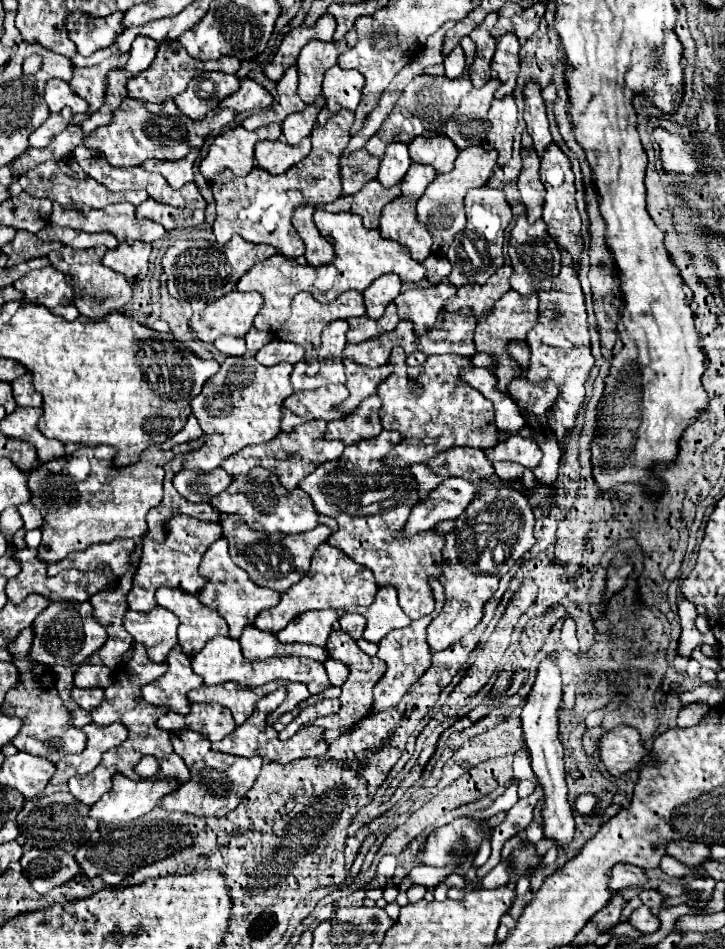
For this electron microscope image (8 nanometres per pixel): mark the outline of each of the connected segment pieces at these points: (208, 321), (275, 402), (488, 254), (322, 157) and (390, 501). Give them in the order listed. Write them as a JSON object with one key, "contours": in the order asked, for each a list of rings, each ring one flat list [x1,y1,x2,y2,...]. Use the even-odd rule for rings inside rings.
{"contours":[[[232,290,224,298,206,304,204,310,194,312,190,318,190,330,202,342,214,342,222,334,244,338,262,304,264,300,258,292,242,294]],[[242,356,238,360,228,358,228,362,222,364,222,370,216,376,212,376,212,380,204,386,202,394,192,400,192,414,198,418,198,422,202,426,202,432,206,434,204,446,198,452,192,452,192,458,196,458,196,466,200,466,202,470,212,470,212,468,220,466,224,458,232,456,234,452,242,450,244,446,262,444,262,442,272,440,280,432,282,404,294,392,294,388,290,384,290,374,292,374,292,364,276,364,276,366,266,368,266,366,258,364,256,358,252,358,252,356],[220,376,244,376,244,386,228,384,230,386,230,394,228,396,220,396,220,392,224,388,224,382,220,380]],[[488,186,472,188,472,192,468,192,468,196,464,198,464,204,466,204,468,224,462,232,456,234,446,254,452,264,452,272,448,280,458,288,464,284,484,284,504,264,504,256,502,256,504,230,512,220,512,210,502,190,494,190]],[[340,110,332,116,324,128,314,126,312,152,294,164,288,172,272,176,260,168,254,168,248,176,234,176,225,169,212,182,212,194,216,200,214,236,220,244,226,244,234,234,252,244,270,244,280,254,298,258,304,254,304,242,290,224,292,212,300,202,334,202,342,196,340,182,340,156,350,140,350,126,354,122,352,110]],[[382,430,376,440,362,440,360,444,352,444,344,450,344,458,316,468,304,480,304,484,300,484,300,488,312,498,314,508,320,514,332,516,338,522,338,530,328,538,328,544,372,570,378,586,394,586,398,592,400,608,410,620,418,620,434,610,434,594,428,578,442,576,444,536,432,530,420,532,420,536,414,536,412,540,396,538,396,532,404,528,412,506,418,502,416,480,412,472,392,468,384,462,388,452,400,442,400,432],[374,518,378,518,376,524,370,524]]]}

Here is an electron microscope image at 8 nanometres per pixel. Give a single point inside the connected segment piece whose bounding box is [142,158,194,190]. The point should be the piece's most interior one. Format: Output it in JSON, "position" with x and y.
{"position":[178,172]}

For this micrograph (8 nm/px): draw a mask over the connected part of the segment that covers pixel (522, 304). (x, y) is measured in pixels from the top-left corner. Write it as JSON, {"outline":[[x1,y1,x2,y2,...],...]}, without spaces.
{"outline":[[508,292,504,294,496,304,494,308,478,320,478,326,476,326,476,336,474,336,474,342,476,342,476,350,478,352,492,352,498,360,496,364,496,378,498,378,498,388,502,392,506,392,506,386,508,382,518,374,518,366,512,362,512,358,506,354,506,344,504,340,500,340,498,336,510,336,510,332,514,330,532,330,532,326,536,324,536,318,538,318,538,296,532,294,532,296,520,296,518,292]]}

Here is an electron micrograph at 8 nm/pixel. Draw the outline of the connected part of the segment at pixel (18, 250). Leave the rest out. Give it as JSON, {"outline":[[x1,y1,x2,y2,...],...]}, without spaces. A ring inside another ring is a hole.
{"outline":[[17,230,16,236,12,242,8,242,2,252,8,256,8,268,16,266,20,262,38,258,38,256,46,256,52,250,62,248,60,242,44,242,40,238,36,238,36,234,26,232,24,230]]}

